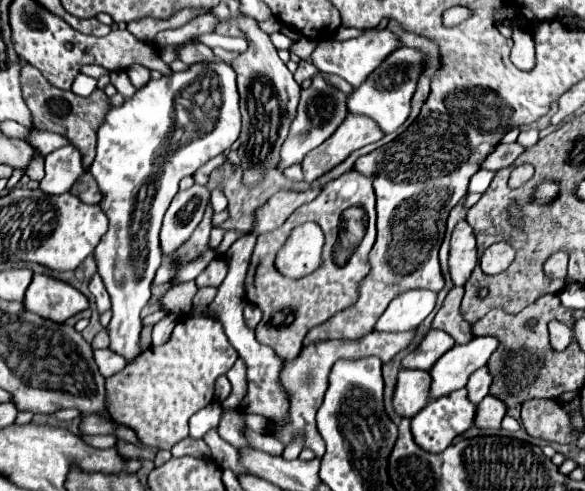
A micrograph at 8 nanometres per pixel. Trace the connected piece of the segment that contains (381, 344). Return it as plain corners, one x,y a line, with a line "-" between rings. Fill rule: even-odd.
416,329
414,331
406,331
406,333
378,333
372,331
362,339
342,339
342,341
320,341
314,345
308,345
302,349
302,353
294,359
294,361
284,361
284,369
282,369
282,383
288,389
290,395
290,408
288,423
276,423
272,427
272,431
276,433
278,439
284,441
284,445
288,446
296,436
304,437
306,447
310,447
314,451
316,457
322,457
326,451
326,445
316,429
316,413
321,406
326,387
328,387
328,373
330,367
338,361
338,359
362,359
362,357
380,357
382,363
390,363
394,359
396,353
400,353
402,349
406,349
416,337

